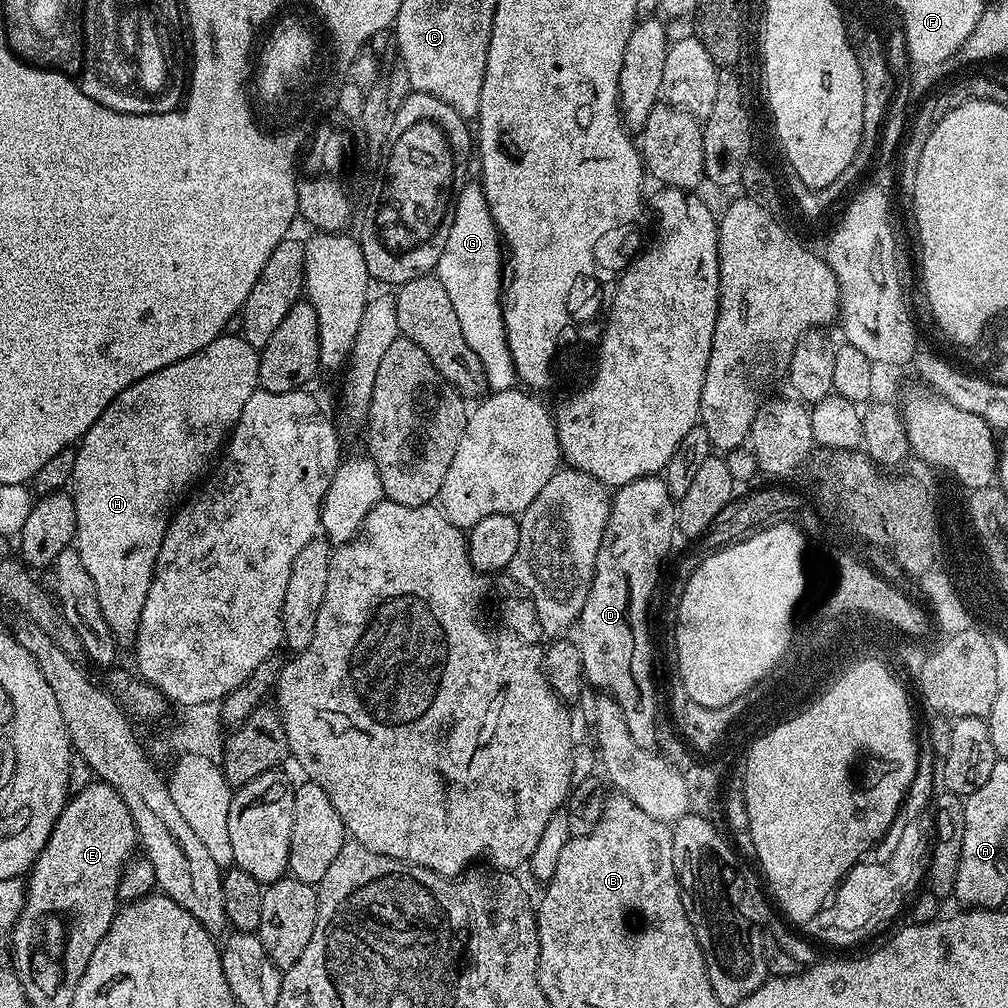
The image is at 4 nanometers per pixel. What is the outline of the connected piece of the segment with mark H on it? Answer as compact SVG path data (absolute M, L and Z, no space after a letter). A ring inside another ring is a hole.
M225 334L210 342L203 352L190 354L190 358L182 358L122 390L78 442L70 484L76 511L74 547L82 558L82 566L86 566L90 578L94 578L99 605L117 645L135 645L142 606L146 606L146 594L150 594L150 582L168 521L189 491L188 484L195 485L196 476L205 475L208 459L215 457L229 439L246 402L258 391L259 383L259 351L251 348L243 335Z

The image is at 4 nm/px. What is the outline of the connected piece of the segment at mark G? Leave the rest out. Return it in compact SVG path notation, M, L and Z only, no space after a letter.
M476 182L467 183L460 189L455 202L454 221L450 226L449 238L446 238L446 250L442 250L442 258L438 258L435 275L446 286L446 294L454 306L454 314L458 314L458 323L462 326L462 335L474 354L478 354L478 362L482 362L482 370L486 370L486 382L492 392L501 392L517 387L514 358L510 358L510 346L506 342L506 330L502 318L502 273L506 268L506 256L502 251L500 234L490 214L485 200L483 188Z

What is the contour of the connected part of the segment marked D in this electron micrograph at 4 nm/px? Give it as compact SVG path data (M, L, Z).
M659 475L643 476L615 489L590 594L578 621L584 679L593 689L613 696L618 706L622 706L626 726L630 726L630 734L640 748L654 748L652 691L649 691L645 639L645 633L650 629L648 603L660 580L660 567L672 548L672 535L675 537L678 532L677 507L677 501L673 500Z

